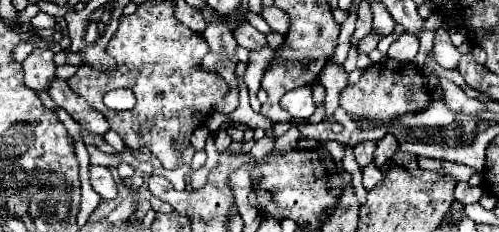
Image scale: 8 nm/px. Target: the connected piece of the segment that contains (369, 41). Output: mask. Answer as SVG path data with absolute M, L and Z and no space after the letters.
M369 33L369 35L365 35L365 37L359 41L359 49L365 51L365 53L371 53L371 51L377 47L379 39L381 39L381 35L377 35L377 33Z

